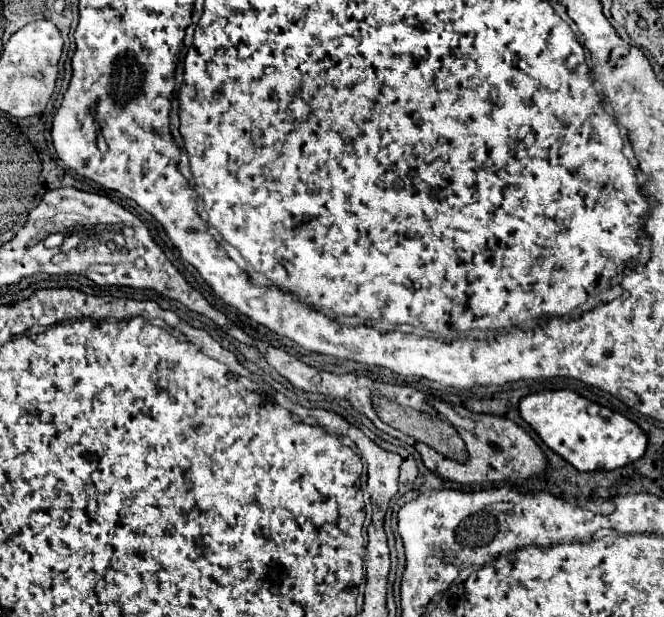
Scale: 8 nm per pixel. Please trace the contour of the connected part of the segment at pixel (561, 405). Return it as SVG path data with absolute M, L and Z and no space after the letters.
M571 389L539 391L519 401L519 413L543 443L569 461L577 471L619 469L643 457L647 435L633 421L607 407L601 407L599 415L589 415L587 405L589 401Z

